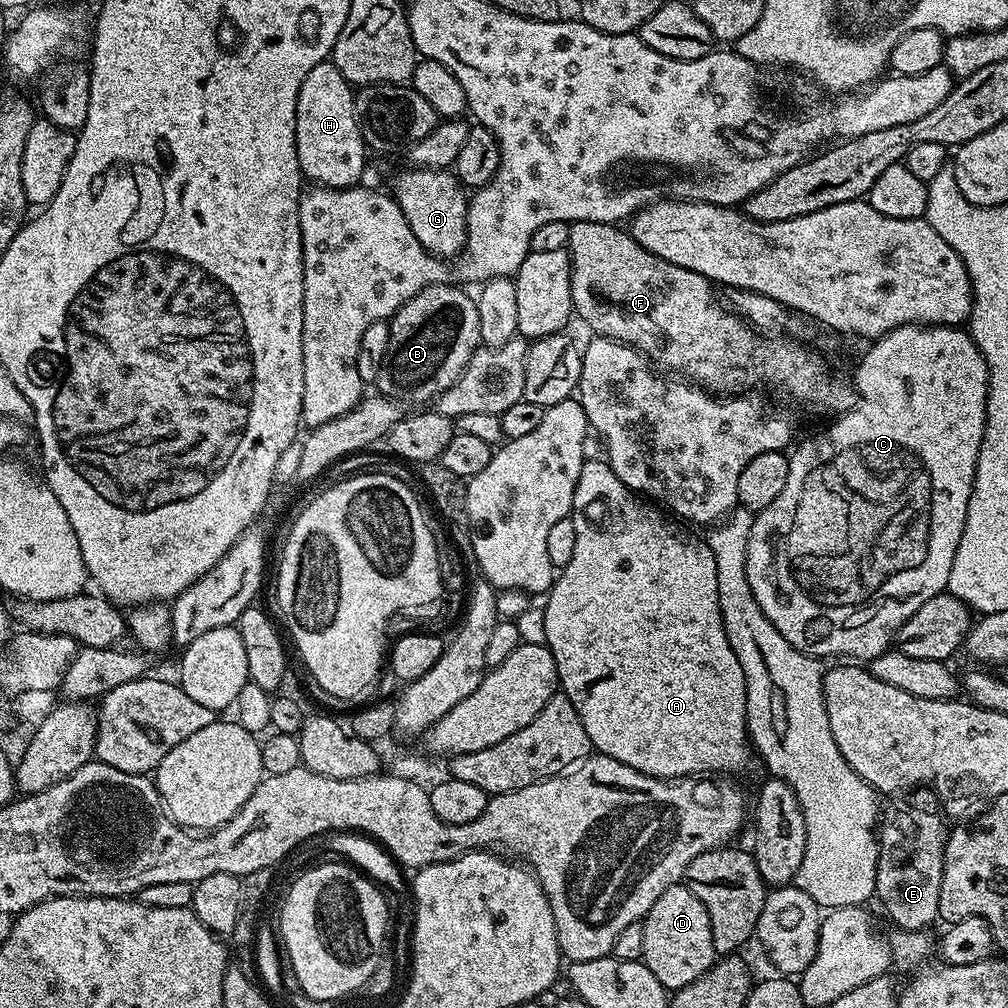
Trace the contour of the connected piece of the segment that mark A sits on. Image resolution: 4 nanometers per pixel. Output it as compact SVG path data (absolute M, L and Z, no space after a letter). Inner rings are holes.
M592 458L585 459L584 465L582 466L582 474L578 474L578 486L574 486L574 502L572 503L572 511L570 513L572 521L574 522L574 558L570 558L570 562L566 562L566 566L559 569L552 587L549 588L546 593L546 599L548 599L548 601L543 601L542 604L545 616L545 644L548 645L550 654L554 654L554 662L556 663L558 678L560 679L558 685L559 691L564 692L566 698L570 698L570 702L574 702L574 710L578 710L578 718L582 718L582 726L586 726L586 734L590 738L593 749L595 749L599 755L614 758L618 762L622 762L626 766L630 766L642 774L650 774L651 776L659 776L661 778L684 778L689 774L716 774L712 772L724 772L720 774L740 772L747 766L748 759L753 759L754 756L748 738L746 678L742 674L742 666L738 662L738 654L734 654L734 650L730 650L730 638L726 638L726 630L722 622L722 610L718 606L718 570L714 562L714 554L710 550L707 539L700 537L699 540L698 537L691 536L691 534L687 532L687 530L689 531L687 527L681 526L675 519L669 518L655 503L649 502L643 495L630 491L614 474L614 470L608 465L607 459L599 459L600 460L592 460Z

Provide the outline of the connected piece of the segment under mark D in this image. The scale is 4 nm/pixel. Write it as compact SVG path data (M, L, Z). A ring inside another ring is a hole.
M683 883L666 889L662 898L650 906L642 923L646 934L642 963L666 990L690 986L690 982L702 978L702 974L706 974L706 970L716 963L718 954L714 950L710 914L706 914L706 906L698 902L698 898L694 898Z

